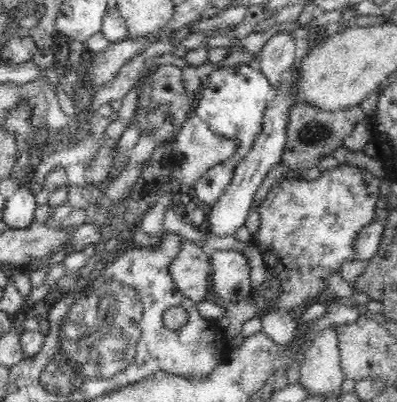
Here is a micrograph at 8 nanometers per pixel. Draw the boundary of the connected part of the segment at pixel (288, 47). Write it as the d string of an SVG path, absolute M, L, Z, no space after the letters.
M289 33L271 37L261 49L259 68L274 88L278 88L289 70L294 66L295 39Z

